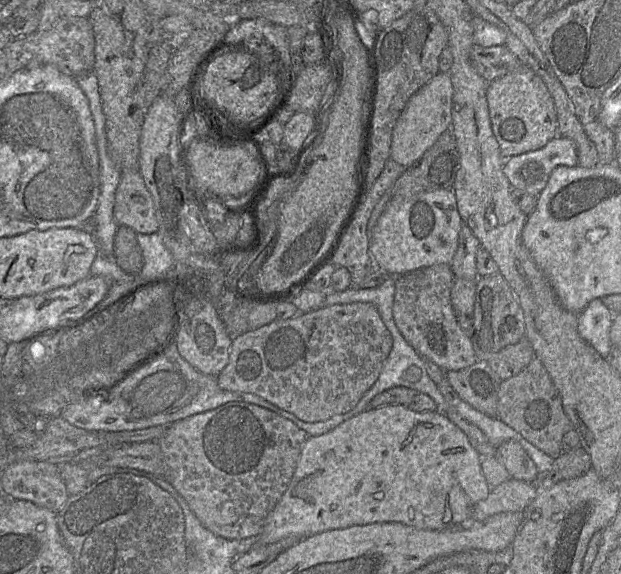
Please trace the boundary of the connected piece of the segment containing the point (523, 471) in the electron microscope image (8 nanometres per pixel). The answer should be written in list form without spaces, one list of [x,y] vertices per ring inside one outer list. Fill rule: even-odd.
[[[507,440],[497,447],[497,457],[507,469],[511,478],[536,483],[539,472],[525,449],[515,440]]]

